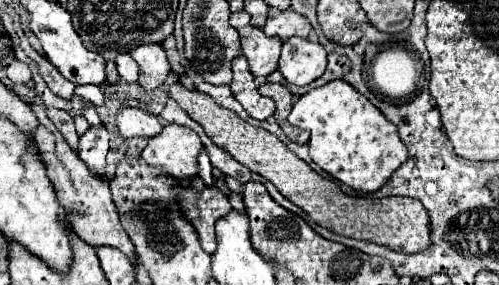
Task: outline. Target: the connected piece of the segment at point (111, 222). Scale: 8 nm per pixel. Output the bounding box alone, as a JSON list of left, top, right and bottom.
[30,98,138,266]

